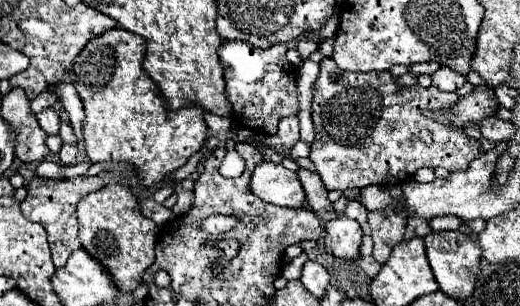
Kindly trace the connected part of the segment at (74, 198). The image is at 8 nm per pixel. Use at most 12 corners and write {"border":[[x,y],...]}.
{"border":[[96,177],[30,181],[20,207],[46,229],[56,269],[78,241],[78,201]]}

